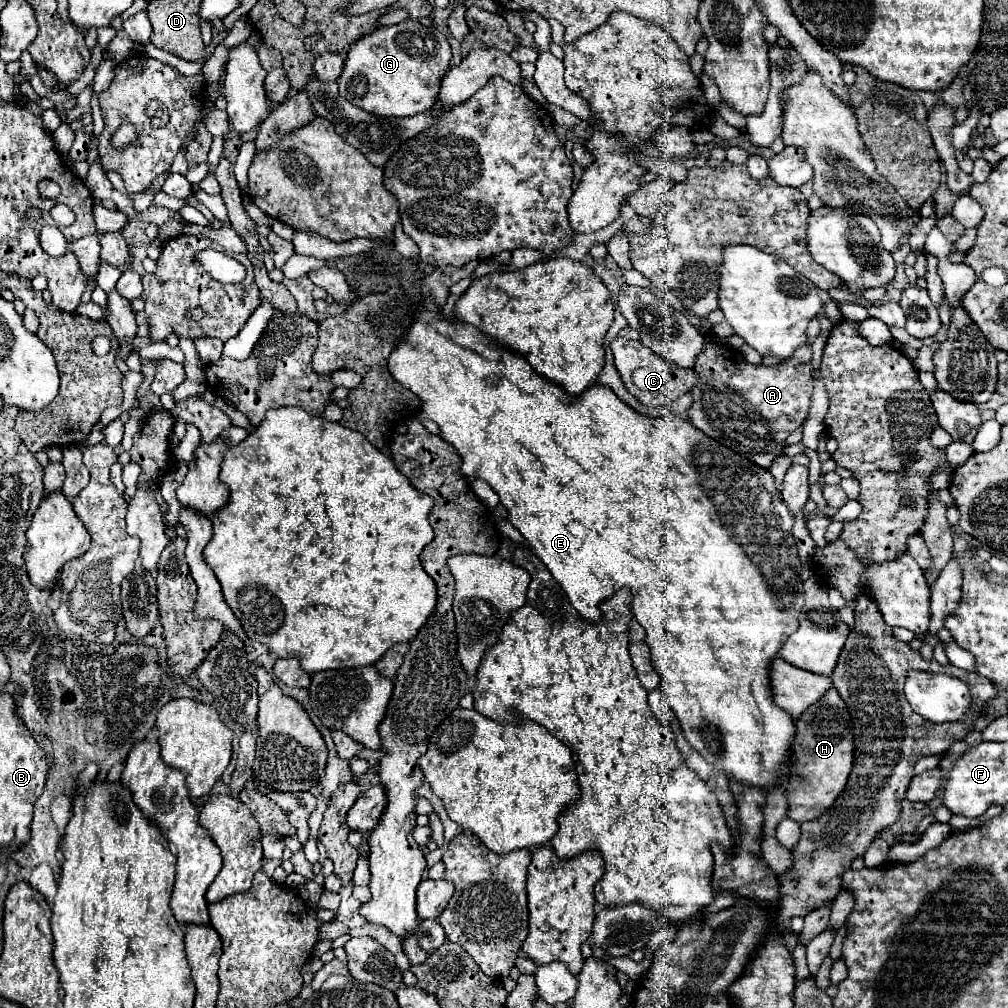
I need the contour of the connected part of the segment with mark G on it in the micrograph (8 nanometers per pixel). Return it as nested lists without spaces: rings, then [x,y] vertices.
[[[404,20],[394,26],[382,26],[370,34],[364,34],[348,46],[344,72],[338,78],[340,96],[376,116],[416,116],[420,112],[426,112],[434,104],[440,92],[442,78],[450,70],[450,60],[450,44],[446,36],[434,26],[422,26],[416,20]]]

